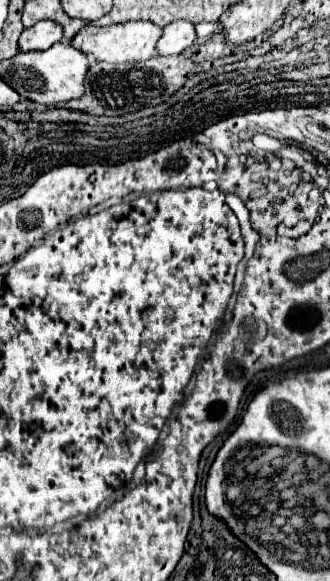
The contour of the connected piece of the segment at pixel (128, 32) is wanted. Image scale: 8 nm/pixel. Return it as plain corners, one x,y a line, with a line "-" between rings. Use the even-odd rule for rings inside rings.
128,21
128,23
118,23
118,25
108,25
108,27
96,27
96,25
84,25
72,39
72,45
86,53
92,55
96,61
106,61
106,63
128,63
128,61
146,61
156,55
156,41
160,37
162,29
152,25
150,21

